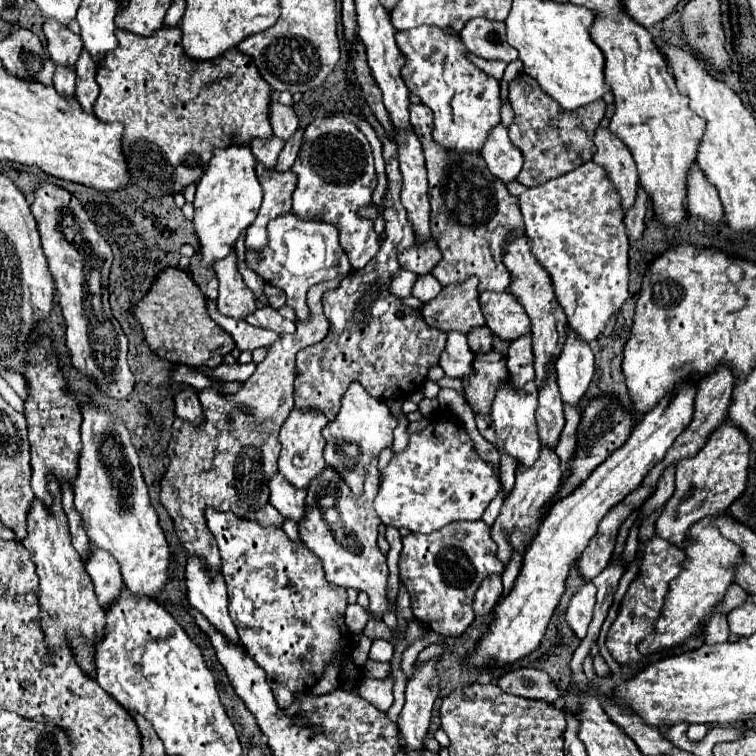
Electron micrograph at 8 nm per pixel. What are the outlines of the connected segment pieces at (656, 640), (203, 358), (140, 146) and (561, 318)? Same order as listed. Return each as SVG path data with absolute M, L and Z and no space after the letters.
M705 517L691 525L689 533L693 537L693 543L685 549L687 559L683 563L683 571L677 579L671 581L663 611L655 623L655 631L643 639L641 653L657 653L657 649L669 649L675 643L683 643L689 639L701 625L701 619L713 609L715 603L719 603L727 591L727 587L733 583L733 565L739 563L741 551L733 547L733 541L727 541L717 527L711 523L713 517Z
M165 269L147 297L133 309L133 315L143 325L147 345L171 363L189 367L217 367L223 357L235 349L235 341L225 333L205 311L205 295L183 269Z
M161 27L149 37L117 31L117 39L119 47L101 59L95 75L99 97L93 105L93 113L105 123L119 121L125 125L123 153L133 177L153 177L153 193L145 191L149 197L165 197L197 181L205 173L215 147L249 143L255 137L273 137L269 123L271 87L259 77L253 59L241 55L237 47L227 49L211 61L191 61L183 51L179 27Z
M525 235L509 237L503 245L503 263L509 269L511 285L509 291L519 299L521 305L525 305L525 313L531 319L531 335L533 335L533 353L535 353L535 383L537 387L543 385L545 379L545 365L551 357L557 357L561 353L561 345L565 341L565 313L561 305L557 305L557 297L553 297L553 283L549 281L549 273L533 261L533 255L529 253L529 239Z

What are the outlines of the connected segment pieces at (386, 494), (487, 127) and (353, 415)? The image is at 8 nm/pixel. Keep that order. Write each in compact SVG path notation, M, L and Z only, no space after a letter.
M437 411L435 415L429 417L429 423L425 425L425 429L421 429L419 433L409 433L407 447L401 453L395 453L389 465L381 471L381 487L375 499L375 511L385 525L393 525L397 529L405 527L415 533L431 533L445 527L447 523L461 521L461 519L477 521L483 517L487 505L497 497L501 489L501 471L497 477L493 469L499 469L499 467L485 463L477 455L473 441L467 435L463 423L459 423L451 415L445 415L443 411Z
M423 25L409 31L397 31L397 47L405 57L401 77L407 89L435 113L435 141L451 151L479 153L489 131L501 121L499 81L467 59L467 49L459 33L445 37L441 29Z
M353 381L345 391L345 395L341 397L341 409L337 417L325 425L323 429L323 437L327 441L323 453L325 461L343 475L343 479L349 483L355 497L363 493L363 479L365 479L365 471L369 469L369 461L373 457L379 457L381 449L393 443L395 425L397 421L389 413L387 405L371 397L357 381Z

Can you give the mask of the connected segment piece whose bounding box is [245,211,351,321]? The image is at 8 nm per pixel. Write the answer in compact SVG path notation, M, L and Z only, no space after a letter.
M293 211L273 219L267 229L269 229L269 243L261 251L261 257L257 257L257 253L247 251L245 263L249 269L261 275L265 283L271 283L273 287L281 289L287 295L287 305L297 311L297 319L307 321L309 319L309 309L305 303L307 289L311 285L343 277L345 273L351 271L351 263L339 245L339 233L335 225L323 221L297 219Z

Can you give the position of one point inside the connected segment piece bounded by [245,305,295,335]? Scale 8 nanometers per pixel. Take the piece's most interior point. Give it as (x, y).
(266, 317)

